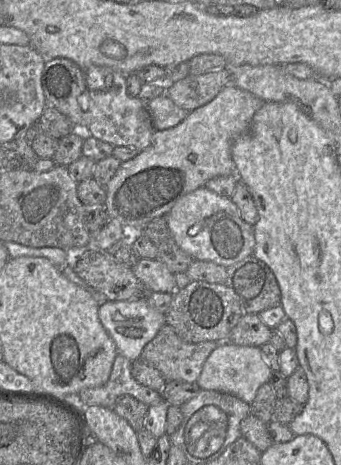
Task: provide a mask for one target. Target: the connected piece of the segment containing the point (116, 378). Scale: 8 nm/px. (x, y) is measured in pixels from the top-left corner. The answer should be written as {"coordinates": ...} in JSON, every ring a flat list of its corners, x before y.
{"coordinates":[[120,353,116,355,110,376,104,385,82,389,78,394,85,407,97,405,112,408,123,395,131,395,148,406,163,399,161,391,155,391,134,379,131,361]]}

